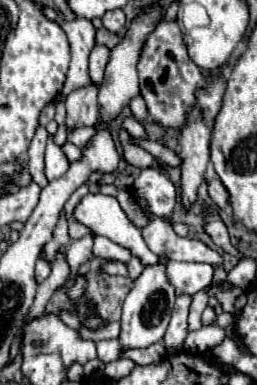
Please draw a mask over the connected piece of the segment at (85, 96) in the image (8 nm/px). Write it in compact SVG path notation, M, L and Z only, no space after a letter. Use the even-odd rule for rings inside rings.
M87 86L71 92L65 100L67 118L65 128L67 132L81 126L95 126L99 116L99 104L97 104L97 86Z

